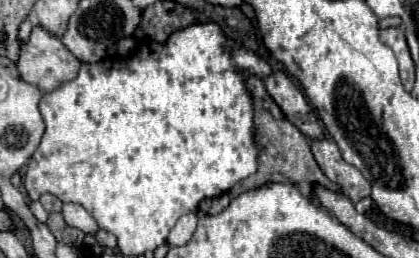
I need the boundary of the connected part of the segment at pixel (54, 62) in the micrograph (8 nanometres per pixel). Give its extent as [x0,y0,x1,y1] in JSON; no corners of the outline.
[17,28,81,92]

